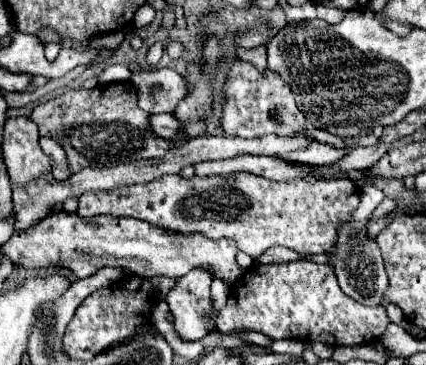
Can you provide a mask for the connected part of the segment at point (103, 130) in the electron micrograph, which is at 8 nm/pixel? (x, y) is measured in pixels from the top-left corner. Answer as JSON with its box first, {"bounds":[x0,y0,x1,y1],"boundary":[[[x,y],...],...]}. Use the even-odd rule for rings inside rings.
{"bounds":[29,81,171,173],"boundary":[[[127,81],[97,85],[95,89],[67,91],[37,105],[29,119],[35,121],[41,137],[51,137],[63,145],[71,173],[85,167],[111,167],[139,159],[163,157],[171,147],[169,141],[151,133],[149,115],[139,111],[135,91]]]}

